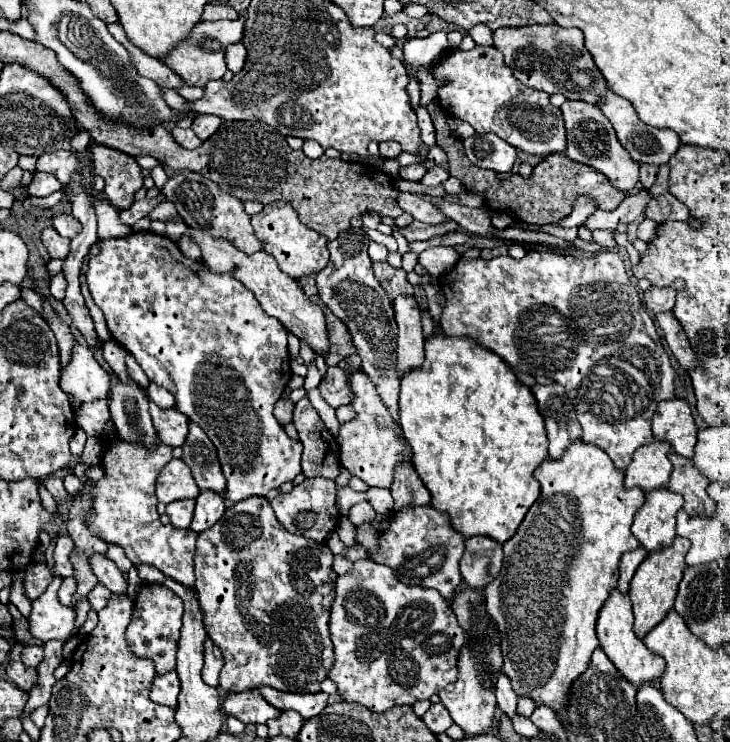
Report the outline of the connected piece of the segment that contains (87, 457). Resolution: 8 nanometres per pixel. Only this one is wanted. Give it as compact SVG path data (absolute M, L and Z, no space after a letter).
M89 437L81 461L89 461L91 465L101 465L101 457L103 457L103 445L99 437Z

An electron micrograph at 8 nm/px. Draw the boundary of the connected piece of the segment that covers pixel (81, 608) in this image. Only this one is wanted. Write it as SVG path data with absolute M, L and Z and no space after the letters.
M83 597L83 599L79 599L77 603L75 603L75 611L77 611L77 623L75 623L75 633L77 633L77 629L85 623L85 617L87 617L87 613L89 613L89 603L87 603L87 599Z

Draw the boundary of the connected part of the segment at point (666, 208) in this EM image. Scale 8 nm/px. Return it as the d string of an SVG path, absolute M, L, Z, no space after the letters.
M667 193L651 199L651 203L645 209L645 217L657 221L659 225L665 221L687 221L689 209L681 201L677 201L671 193Z

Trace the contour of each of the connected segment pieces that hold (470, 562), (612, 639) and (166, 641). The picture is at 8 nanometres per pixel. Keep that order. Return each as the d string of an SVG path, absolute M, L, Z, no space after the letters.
M469 537L465 541L465 553L461 559L461 575L469 586L483 589L493 581L501 569L503 549L501 543L491 537Z
M613 589L611 597L599 611L599 621L597 621L597 637L601 641L601 649L607 653L611 663L621 671L621 675L635 687L641 687L651 681L659 681L661 675L665 673L665 661L663 657L657 657L655 653L649 653L645 643L635 635L633 631L633 613L631 613L631 599L629 595L617 593Z
M143 583L135 601L133 601L133 615L127 627L127 643L137 657L147 657L155 663L159 675L175 671L175 653L177 653L177 637L181 629L183 617L183 601L171 591L165 589L161 583Z

